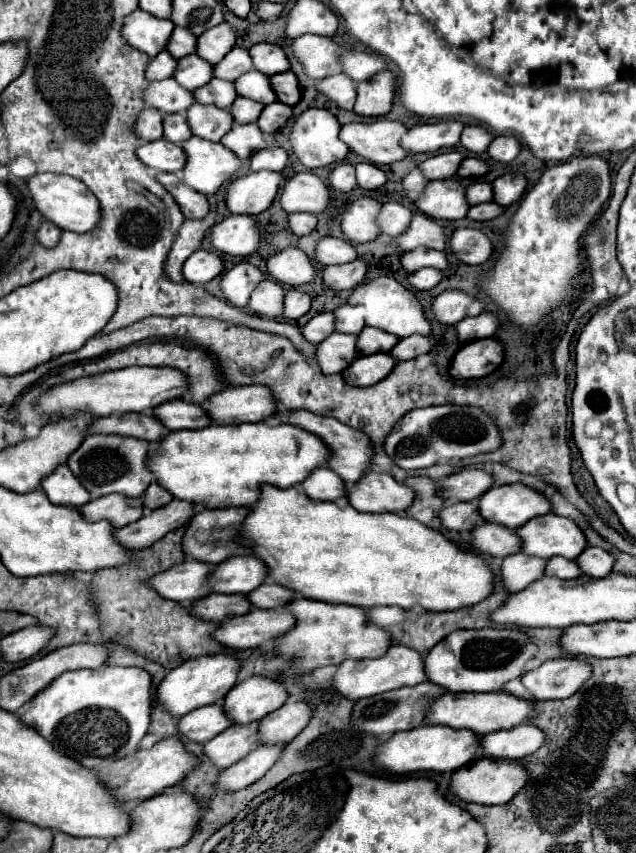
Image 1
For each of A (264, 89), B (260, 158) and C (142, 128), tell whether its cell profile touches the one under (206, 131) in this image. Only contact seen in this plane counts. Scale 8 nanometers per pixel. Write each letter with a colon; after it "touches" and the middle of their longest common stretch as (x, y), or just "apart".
A: apart
B: apart
C: apart

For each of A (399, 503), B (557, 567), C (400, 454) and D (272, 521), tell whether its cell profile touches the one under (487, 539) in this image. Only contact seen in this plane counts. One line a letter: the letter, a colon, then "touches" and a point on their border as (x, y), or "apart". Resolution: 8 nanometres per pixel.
A: apart
B: apart
C: apart
D: touches (476, 551)

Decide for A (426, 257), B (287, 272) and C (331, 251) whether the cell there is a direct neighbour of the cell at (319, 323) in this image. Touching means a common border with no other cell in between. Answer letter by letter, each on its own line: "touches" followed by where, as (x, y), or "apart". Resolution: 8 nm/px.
A: apart
B: apart
C: apart

